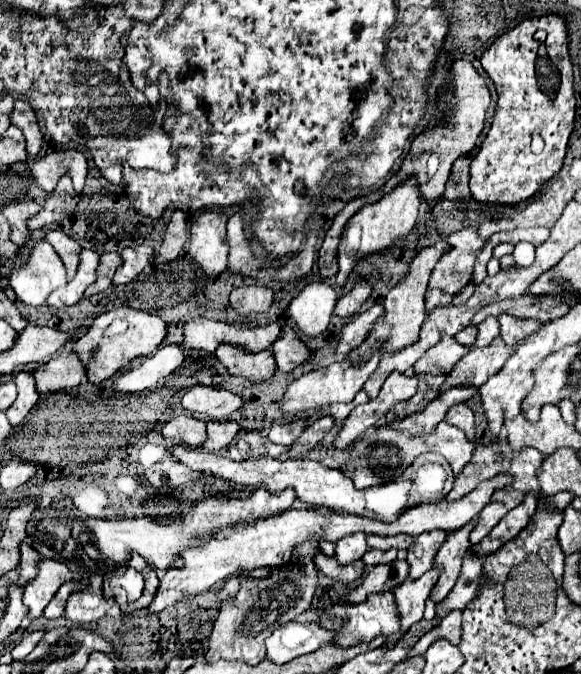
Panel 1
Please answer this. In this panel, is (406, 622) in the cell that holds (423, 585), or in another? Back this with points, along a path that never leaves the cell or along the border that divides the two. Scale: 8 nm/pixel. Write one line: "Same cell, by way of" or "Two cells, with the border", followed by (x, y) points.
Same cell, by way of (410, 618)

